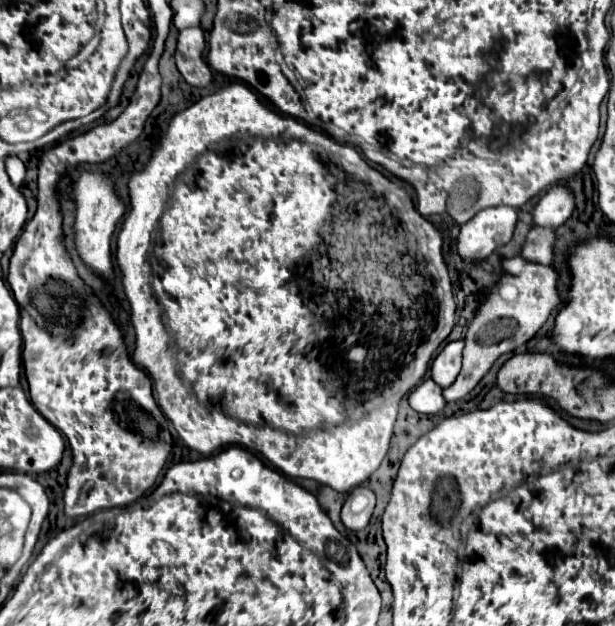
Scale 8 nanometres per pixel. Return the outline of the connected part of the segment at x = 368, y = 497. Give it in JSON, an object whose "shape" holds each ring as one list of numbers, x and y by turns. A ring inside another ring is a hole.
{"shape":[[357,486,355,490,349,492,341,508,341,522,347,530,363,530,369,524,373,510,375,510,375,494,365,486]]}

